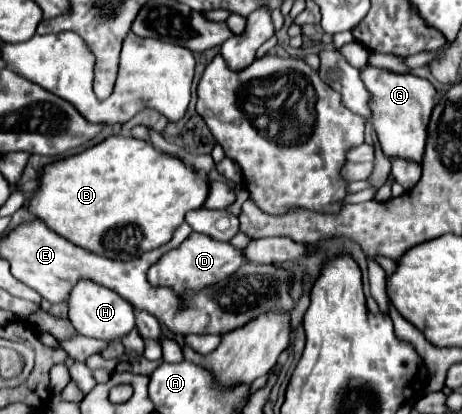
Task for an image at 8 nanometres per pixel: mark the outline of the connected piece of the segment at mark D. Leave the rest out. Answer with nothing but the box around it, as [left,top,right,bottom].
[148,233,248,299]

